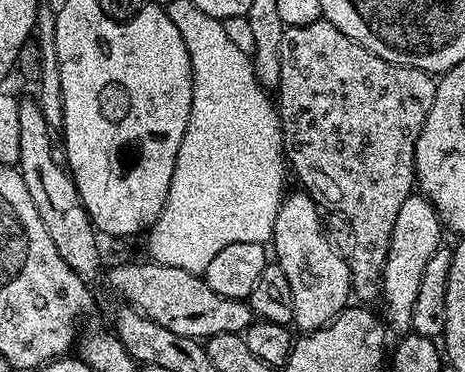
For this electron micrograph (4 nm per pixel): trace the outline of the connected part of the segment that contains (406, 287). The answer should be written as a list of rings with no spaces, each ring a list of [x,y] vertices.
[[[414,192],[407,200],[403,200],[391,232],[387,264],[381,270],[381,298],[385,302],[383,318],[390,327],[393,325],[400,332],[408,331],[411,327],[411,308],[419,292],[419,280],[423,280],[423,268],[427,268],[427,260],[431,260],[431,256],[435,256],[437,249],[443,245],[441,234],[441,217],[424,194]]]

